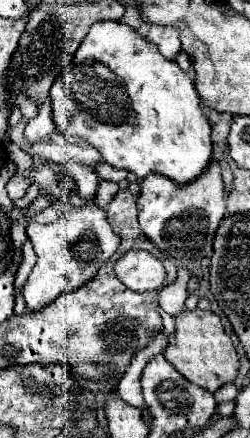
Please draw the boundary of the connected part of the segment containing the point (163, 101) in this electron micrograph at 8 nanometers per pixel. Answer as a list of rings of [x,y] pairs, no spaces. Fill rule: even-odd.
[[[106,20],[90,28],[70,66],[56,76],[56,82],[50,88],[50,102],[54,122],[62,134],[86,140],[90,146],[98,148],[108,164],[128,170],[140,180],[148,174],[162,174],[184,186],[196,180],[210,164],[210,122],[200,108],[200,96],[194,82],[176,62],[166,60],[158,48],[150,48],[150,44],[126,24]]]

